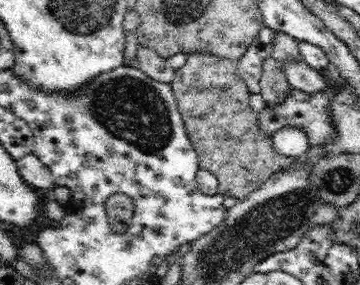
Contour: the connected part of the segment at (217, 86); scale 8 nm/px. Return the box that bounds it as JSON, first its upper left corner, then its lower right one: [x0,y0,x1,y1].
[170,53,298,200]

